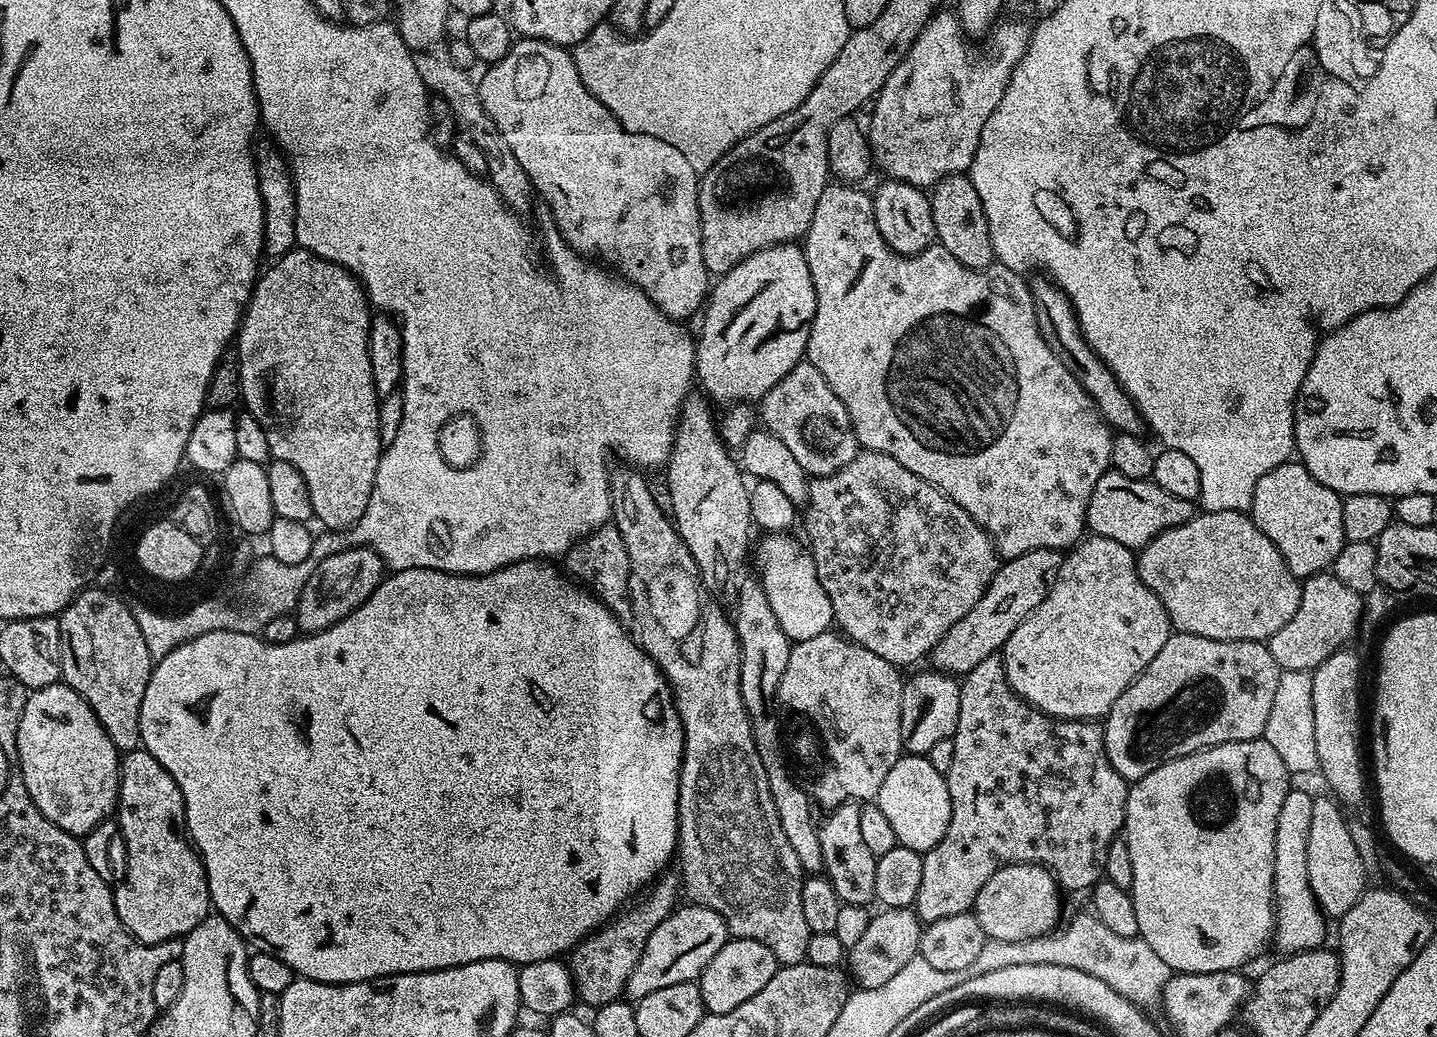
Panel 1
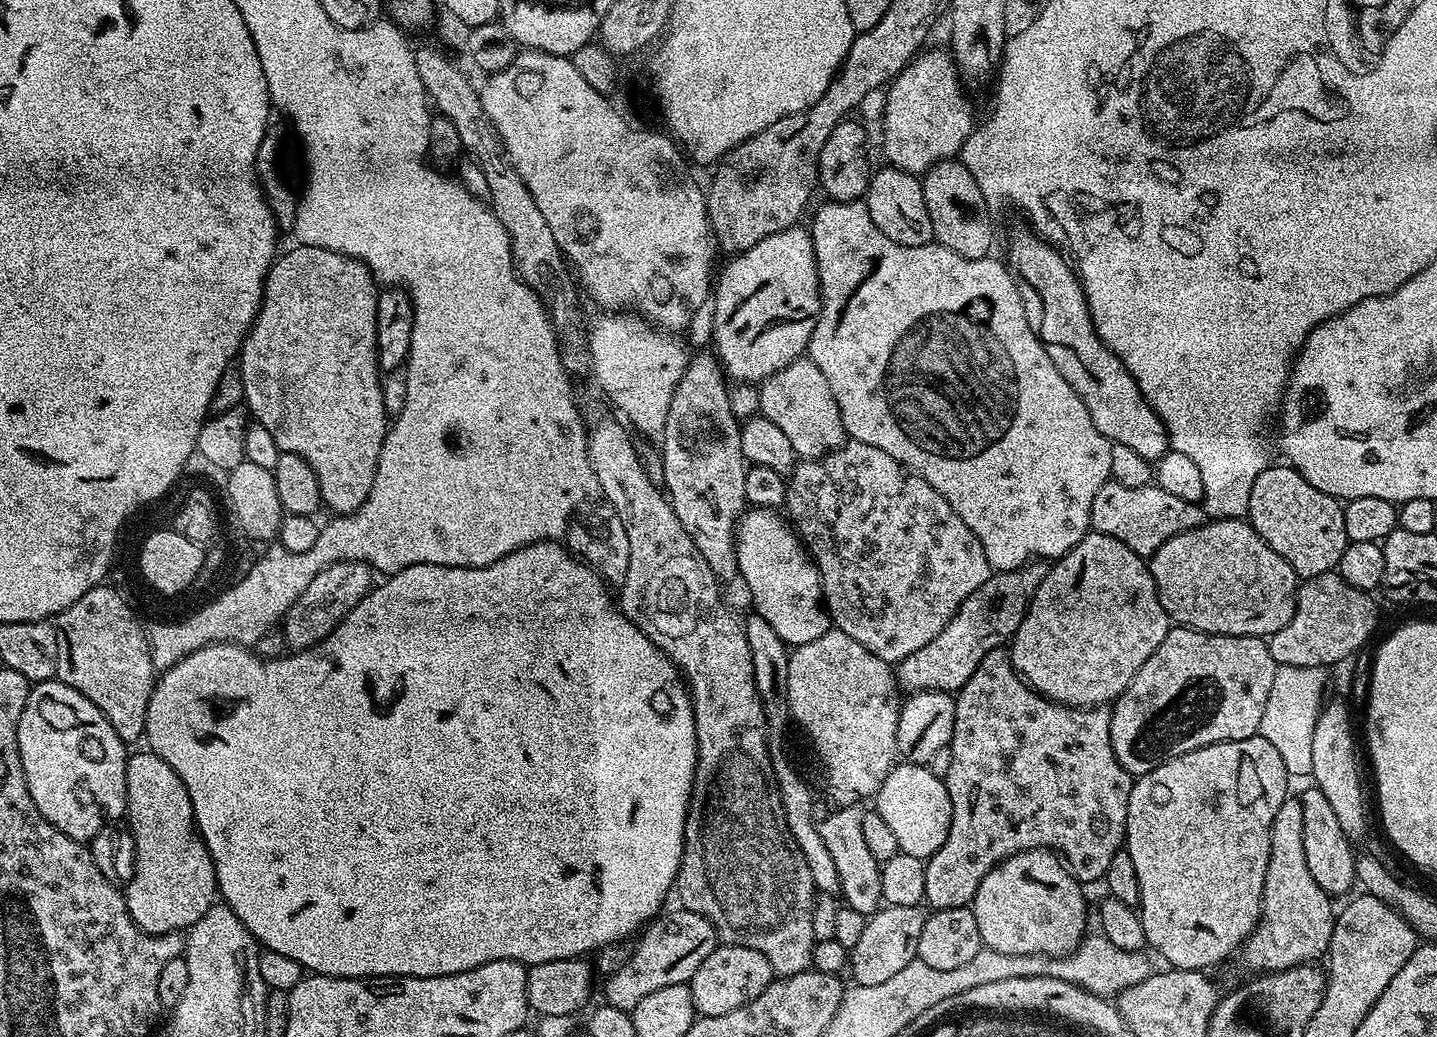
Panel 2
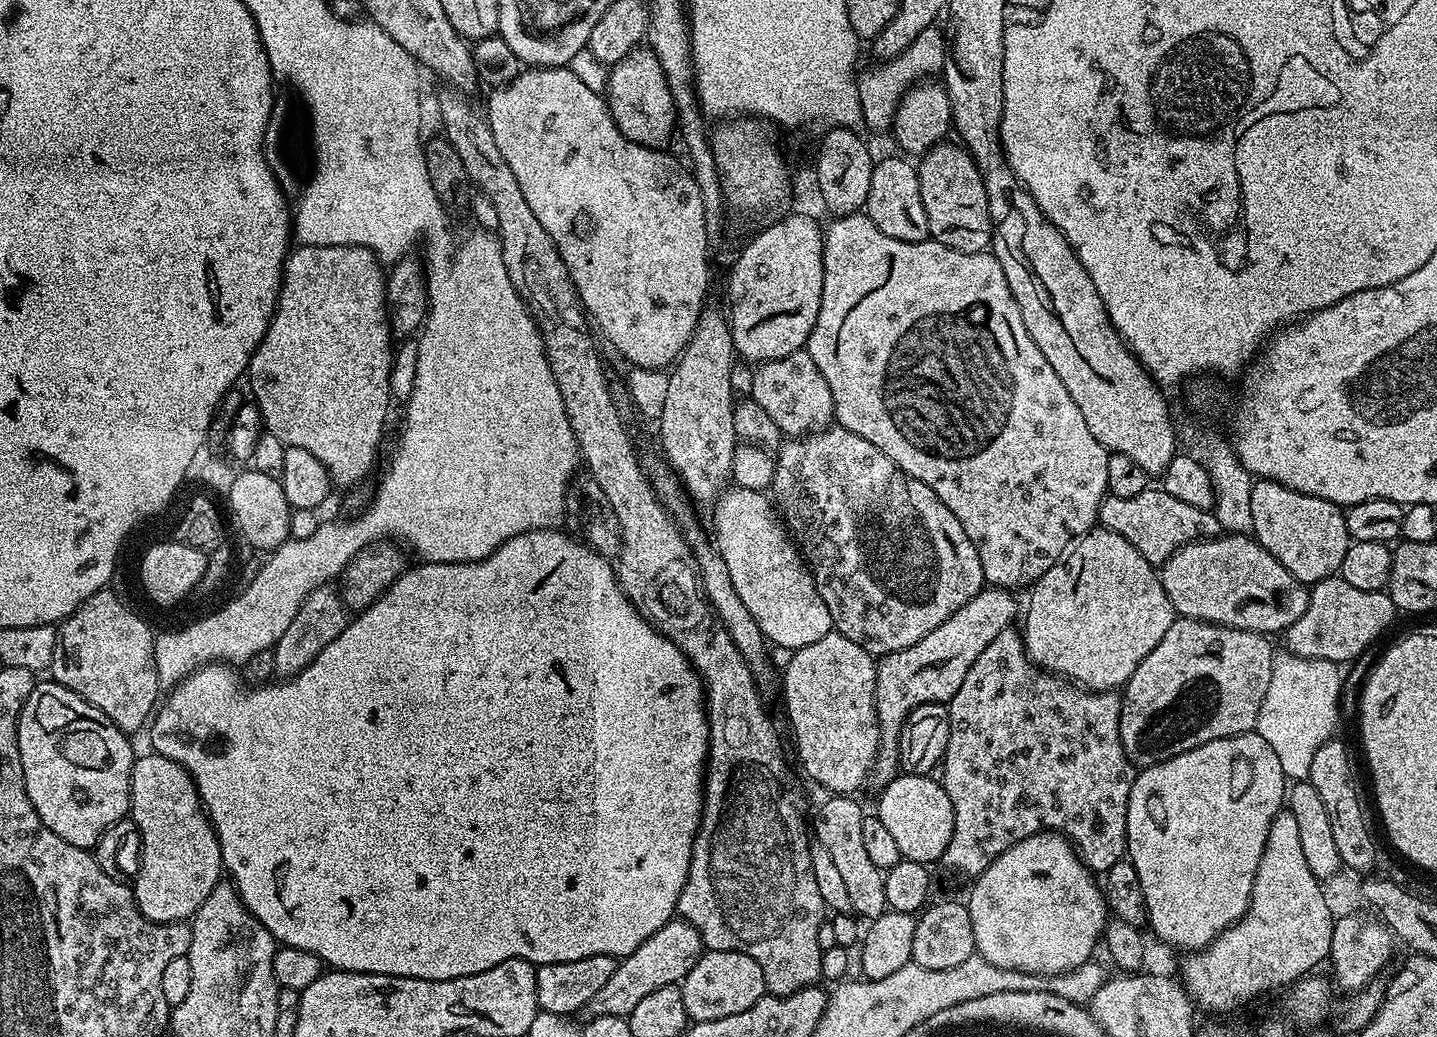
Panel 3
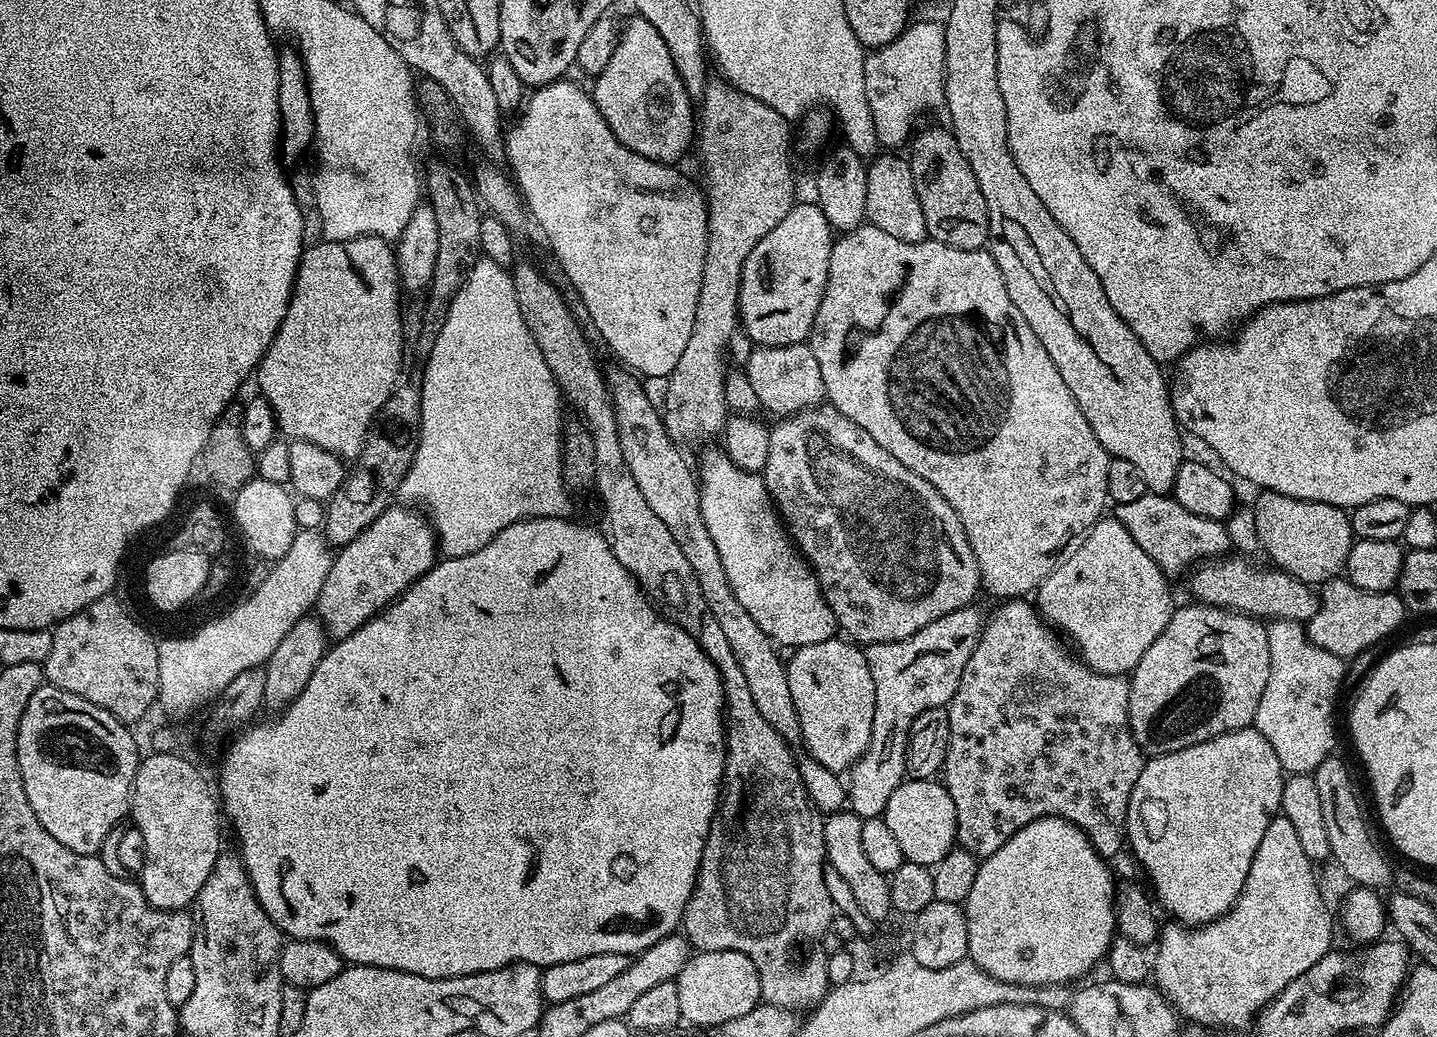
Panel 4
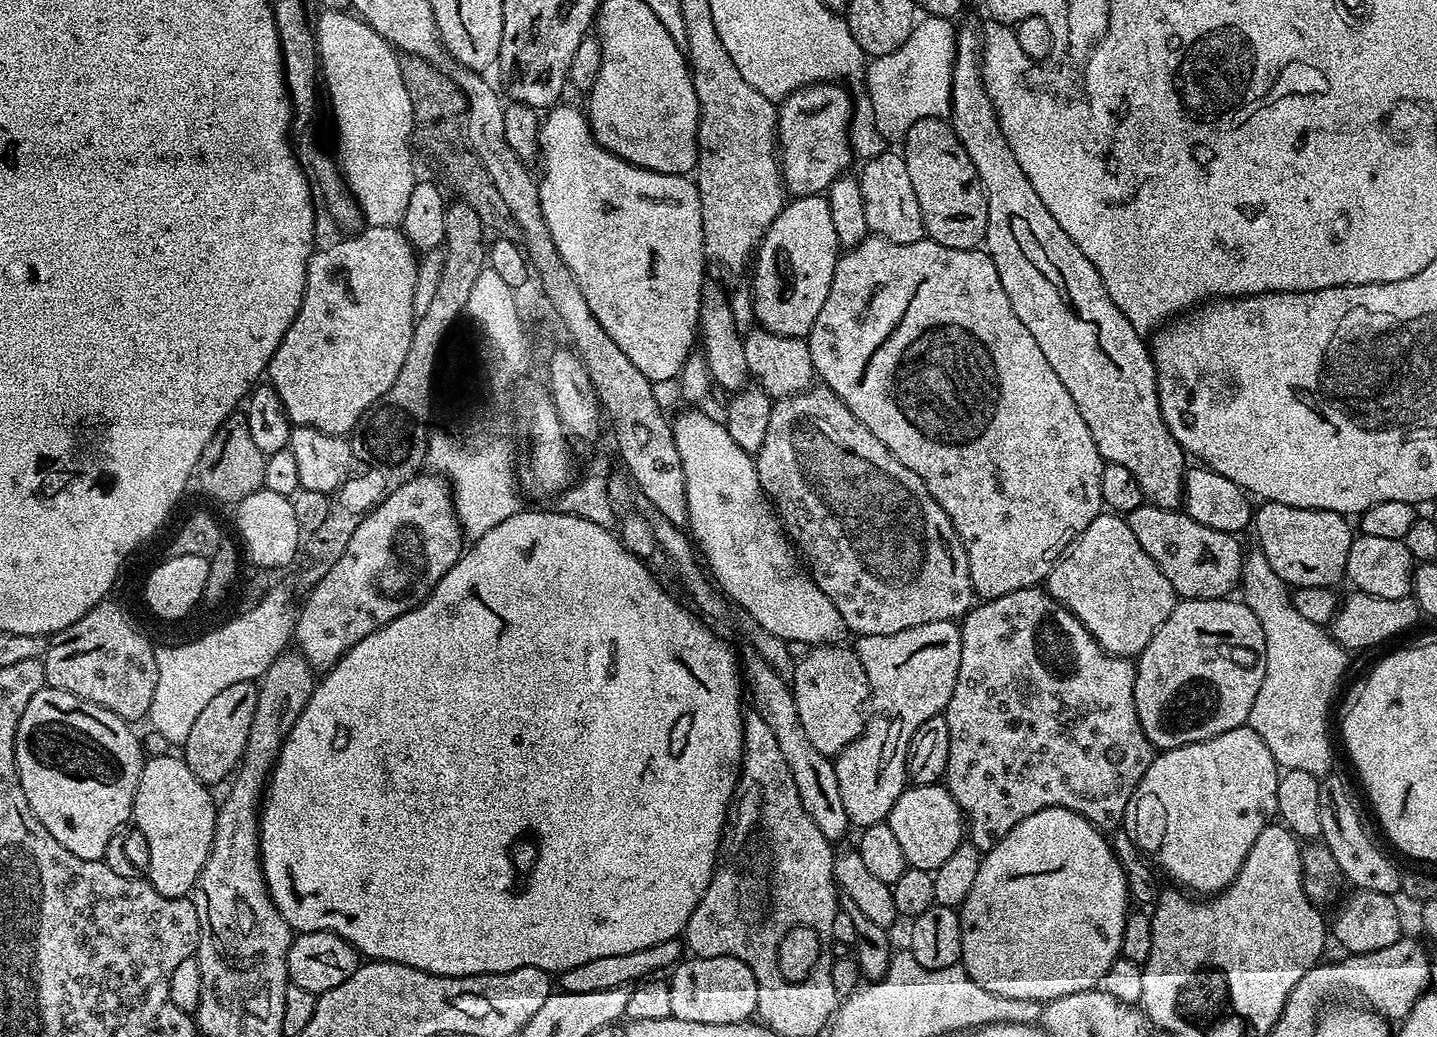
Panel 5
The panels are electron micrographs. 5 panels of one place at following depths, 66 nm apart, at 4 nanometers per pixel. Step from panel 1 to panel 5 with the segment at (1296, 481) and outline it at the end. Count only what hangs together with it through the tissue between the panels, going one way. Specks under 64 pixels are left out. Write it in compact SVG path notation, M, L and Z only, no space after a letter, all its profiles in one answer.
M1273 500L1261 503L1254 512L1254 529L1256 528L1256 540L1260 543L1257 544L1259 551L1266 554L1266 562L1270 562L1270 570L1274 570L1274 574L1278 574L1278 578L1282 578L1284 583L1293 589L1310 586L1332 588L1339 580L1345 579L1346 558L1350 558L1350 546L1354 539L1354 528L1352 532L1348 524L1351 523L1339 512L1295 508Z

